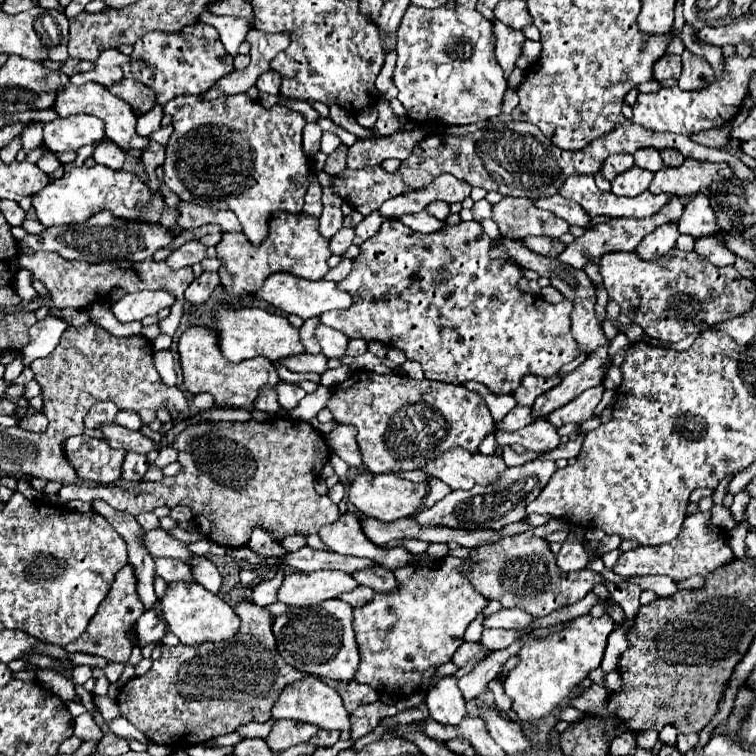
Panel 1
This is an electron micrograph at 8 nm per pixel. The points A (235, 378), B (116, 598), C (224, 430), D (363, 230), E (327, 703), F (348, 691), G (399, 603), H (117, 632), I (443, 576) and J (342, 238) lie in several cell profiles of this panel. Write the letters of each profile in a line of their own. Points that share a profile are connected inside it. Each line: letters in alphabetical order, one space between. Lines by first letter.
A
B H
C
D
E
F
G I
J

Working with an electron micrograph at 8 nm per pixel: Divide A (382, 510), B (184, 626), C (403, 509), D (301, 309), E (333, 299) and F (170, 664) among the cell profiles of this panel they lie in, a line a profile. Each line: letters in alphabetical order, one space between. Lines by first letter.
A C
B
D E
F

